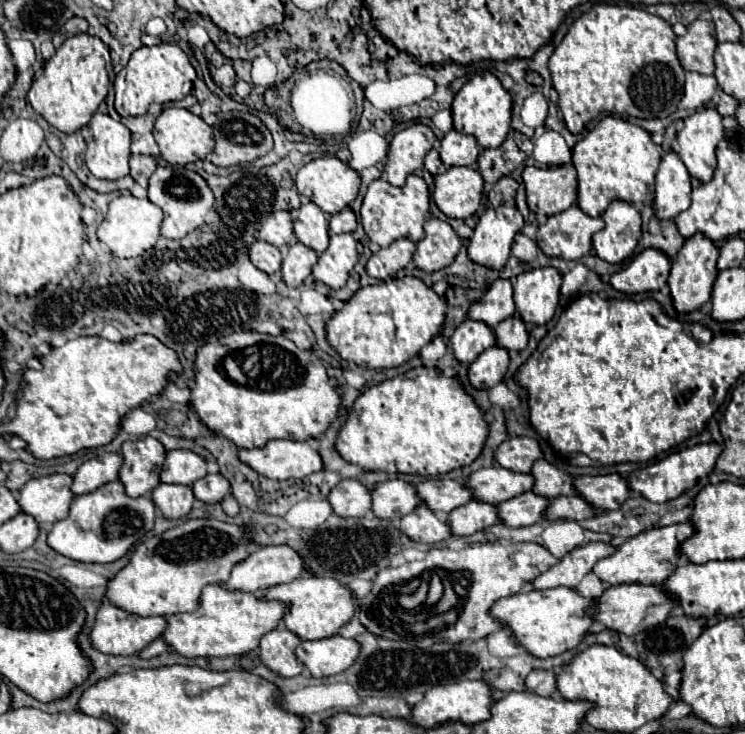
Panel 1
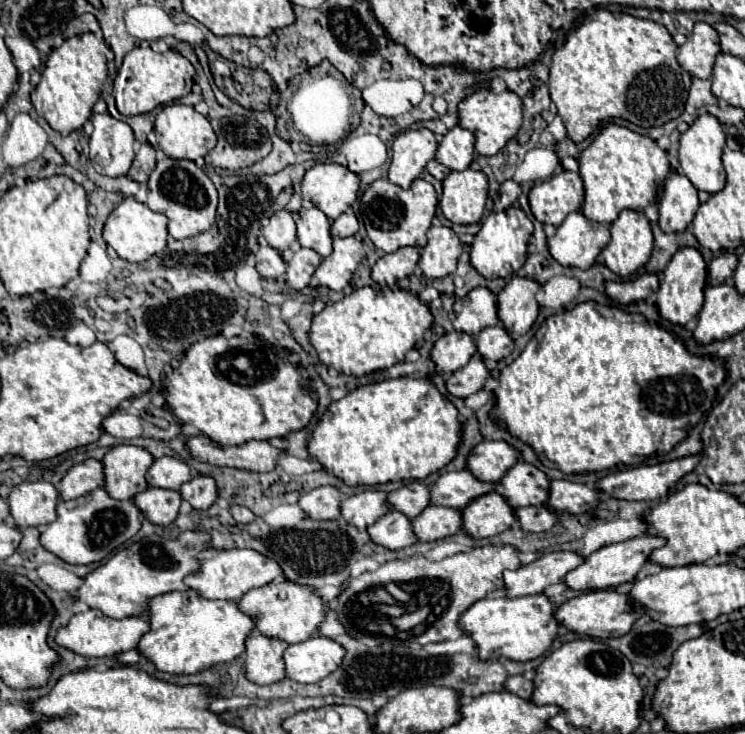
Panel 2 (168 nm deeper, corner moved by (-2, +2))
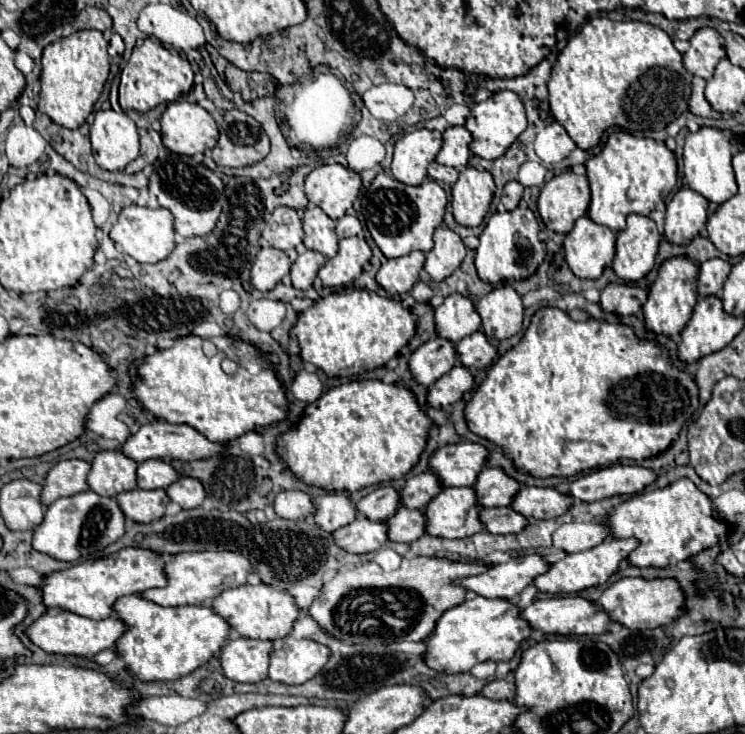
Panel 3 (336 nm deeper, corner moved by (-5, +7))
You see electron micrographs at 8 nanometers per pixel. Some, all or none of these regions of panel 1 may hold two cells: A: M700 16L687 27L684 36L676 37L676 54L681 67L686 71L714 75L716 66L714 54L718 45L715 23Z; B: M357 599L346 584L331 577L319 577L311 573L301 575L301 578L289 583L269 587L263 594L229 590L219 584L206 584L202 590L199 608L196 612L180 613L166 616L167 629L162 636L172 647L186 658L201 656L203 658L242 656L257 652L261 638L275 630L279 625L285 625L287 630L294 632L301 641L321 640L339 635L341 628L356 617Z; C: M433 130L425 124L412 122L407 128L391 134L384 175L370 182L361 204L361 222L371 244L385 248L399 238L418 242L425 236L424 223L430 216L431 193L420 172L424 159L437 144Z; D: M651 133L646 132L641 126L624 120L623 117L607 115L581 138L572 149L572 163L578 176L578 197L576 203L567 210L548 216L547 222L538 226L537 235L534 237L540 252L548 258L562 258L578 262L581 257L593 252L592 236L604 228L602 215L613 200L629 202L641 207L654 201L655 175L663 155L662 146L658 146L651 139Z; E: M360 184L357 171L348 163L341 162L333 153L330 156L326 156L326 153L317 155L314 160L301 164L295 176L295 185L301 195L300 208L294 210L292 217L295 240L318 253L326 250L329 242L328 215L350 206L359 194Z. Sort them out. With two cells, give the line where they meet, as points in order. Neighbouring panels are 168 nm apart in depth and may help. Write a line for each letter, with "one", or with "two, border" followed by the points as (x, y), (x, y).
A: one
B: two, border (261, 594), (265, 599), (278, 599), (285, 604), (286, 610), (282, 616), (281, 623)
C: two, border (419, 173), (412, 172), (399, 186), (391, 184), (384, 175)
D: two, border (576, 202), (589, 215), (601, 217)
E: two, border (301, 198), (309, 198), (327, 215)

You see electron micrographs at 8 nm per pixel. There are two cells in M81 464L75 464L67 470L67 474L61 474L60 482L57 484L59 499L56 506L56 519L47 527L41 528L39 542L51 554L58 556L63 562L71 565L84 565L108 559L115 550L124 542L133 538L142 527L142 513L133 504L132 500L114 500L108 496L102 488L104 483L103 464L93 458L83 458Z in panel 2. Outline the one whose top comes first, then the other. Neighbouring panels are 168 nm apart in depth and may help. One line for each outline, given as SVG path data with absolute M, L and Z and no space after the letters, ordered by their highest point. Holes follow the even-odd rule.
M93 458L81 460L83 462L71 466L67 474L61 474L56 487L60 501L74 500L103 486L103 464Z
M96 488L74 500L59 501L56 519L41 528L39 542L51 554L71 565L84 565L108 559L142 527L142 513L132 500L114 500L102 488Z

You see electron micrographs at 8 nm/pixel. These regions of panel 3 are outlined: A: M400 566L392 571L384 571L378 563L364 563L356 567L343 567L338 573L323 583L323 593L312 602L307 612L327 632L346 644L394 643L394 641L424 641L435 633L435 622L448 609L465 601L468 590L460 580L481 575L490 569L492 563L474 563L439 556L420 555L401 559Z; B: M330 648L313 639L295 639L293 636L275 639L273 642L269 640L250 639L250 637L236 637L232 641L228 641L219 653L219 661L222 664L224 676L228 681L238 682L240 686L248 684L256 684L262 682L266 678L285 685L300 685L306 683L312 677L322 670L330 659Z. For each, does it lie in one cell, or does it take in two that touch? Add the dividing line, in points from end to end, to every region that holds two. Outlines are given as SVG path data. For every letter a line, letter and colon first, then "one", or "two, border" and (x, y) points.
A: one
B: two, border (273, 642), (273, 648), (269, 655), (267, 677)

